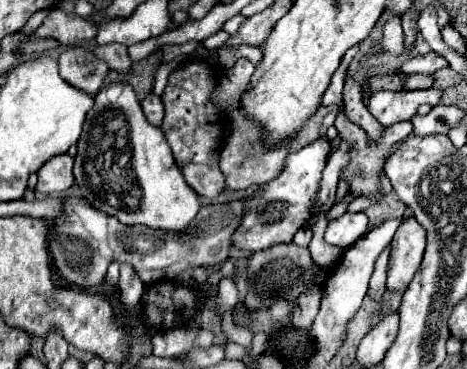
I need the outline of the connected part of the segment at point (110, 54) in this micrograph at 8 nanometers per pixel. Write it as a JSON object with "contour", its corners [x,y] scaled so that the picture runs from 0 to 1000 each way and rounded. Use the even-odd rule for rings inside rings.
{"contour":[[[227,117],[227,122],[201,122],[197,133],[201,133],[201,149],[210,149],[218,165],[227,165],[236,187],[248,187],[248,192],[278,187],[278,160],[274,160],[266,122]]]}

